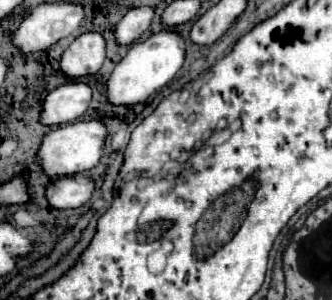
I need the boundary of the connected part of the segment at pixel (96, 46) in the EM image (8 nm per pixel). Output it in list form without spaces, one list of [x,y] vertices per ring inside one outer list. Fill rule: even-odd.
[[[101,33],[79,35],[63,53],[61,69],[69,77],[93,75],[105,61],[105,39]]]

